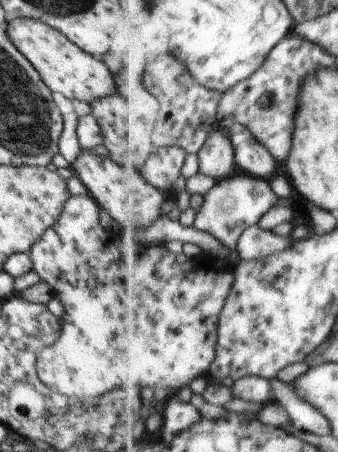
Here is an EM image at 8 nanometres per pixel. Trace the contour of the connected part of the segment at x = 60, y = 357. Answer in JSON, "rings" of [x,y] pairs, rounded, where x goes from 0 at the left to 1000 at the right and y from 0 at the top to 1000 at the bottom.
{"rings":[[[207,431],[189,451],[180,478],[121,520],[104,540],[86,551],[83,564],[95,575],[95,597],[115,608],[121,622],[151,635],[157,655],[175,659],[192,690],[180,701],[180,748],[172,748],[145,770],[127,770],[127,779],[109,792],[109,832],[163,867],[180,867],[216,878],[216,885],[287,885],[311,869],[352,856],[411,854],[447,878],[470,878],[479,872],[506,876],[524,872],[553,850],[565,854],[592,832],[621,827],[630,803],[639,801],[642,777],[651,757],[651,708],[663,681],[686,650],[686,637],[698,624],[695,582],[660,573],[636,562],[592,562],[553,573],[544,582],[518,577],[521,562],[509,560],[491,542],[447,542],[426,535],[414,522],[376,522],[346,511],[328,498],[311,498],[293,489],[296,456],[260,431]]]}

